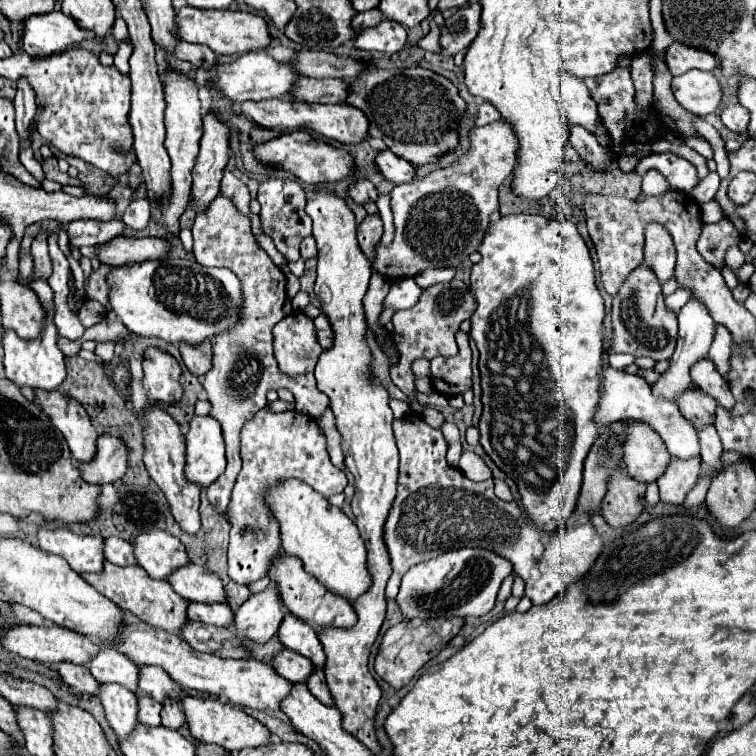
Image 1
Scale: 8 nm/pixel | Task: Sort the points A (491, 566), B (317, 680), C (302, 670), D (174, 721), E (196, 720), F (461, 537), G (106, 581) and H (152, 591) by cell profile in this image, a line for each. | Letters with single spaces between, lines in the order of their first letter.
A
B
C
D
E
F
G H

